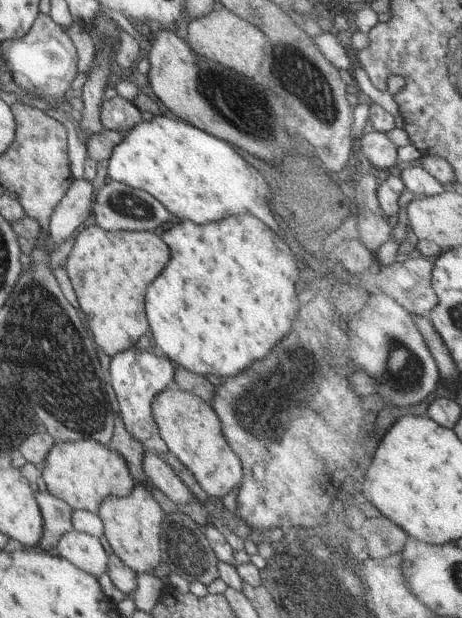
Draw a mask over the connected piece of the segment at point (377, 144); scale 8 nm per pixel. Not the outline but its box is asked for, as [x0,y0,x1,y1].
[357,131,399,168]

